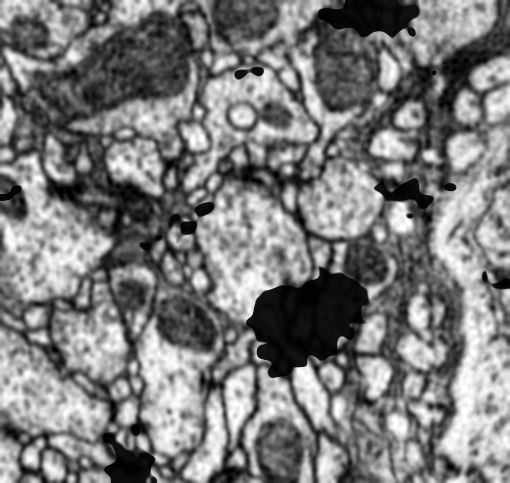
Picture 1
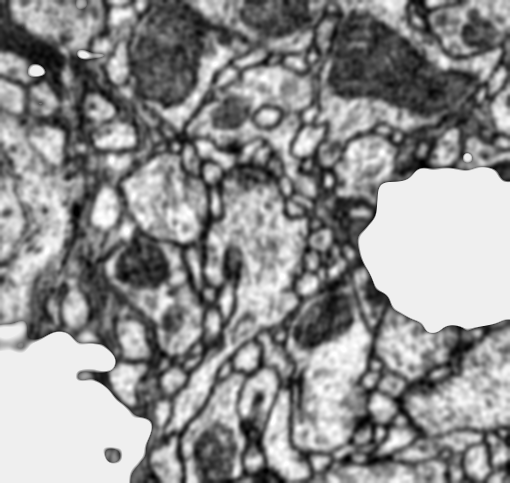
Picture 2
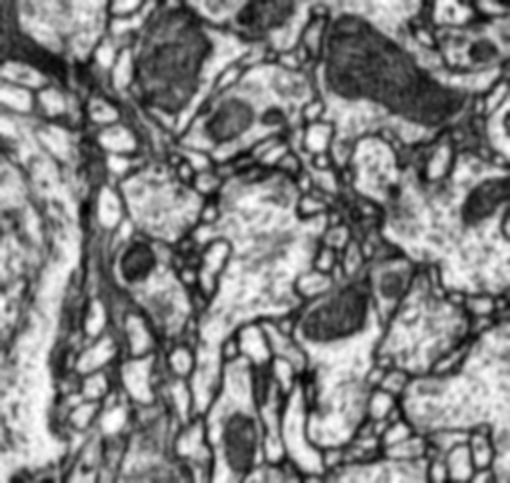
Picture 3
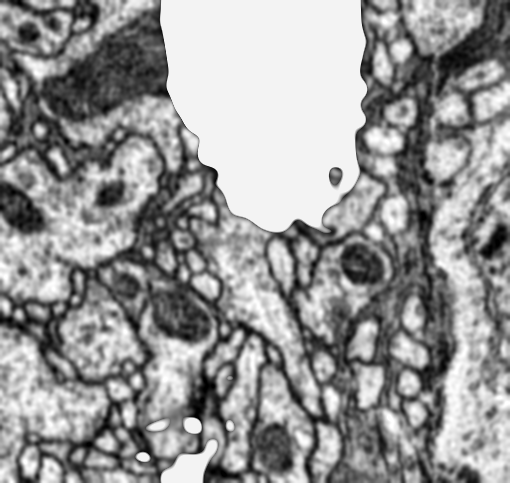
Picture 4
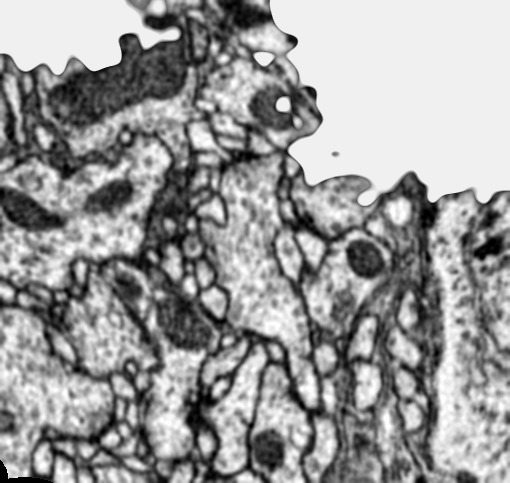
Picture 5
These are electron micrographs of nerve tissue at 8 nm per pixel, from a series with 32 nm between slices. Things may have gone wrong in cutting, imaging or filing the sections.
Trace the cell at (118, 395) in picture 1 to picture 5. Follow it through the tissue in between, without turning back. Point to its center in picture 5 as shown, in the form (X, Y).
(120, 386)

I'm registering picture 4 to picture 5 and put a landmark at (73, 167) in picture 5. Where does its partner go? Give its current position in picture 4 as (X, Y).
(69, 163)

